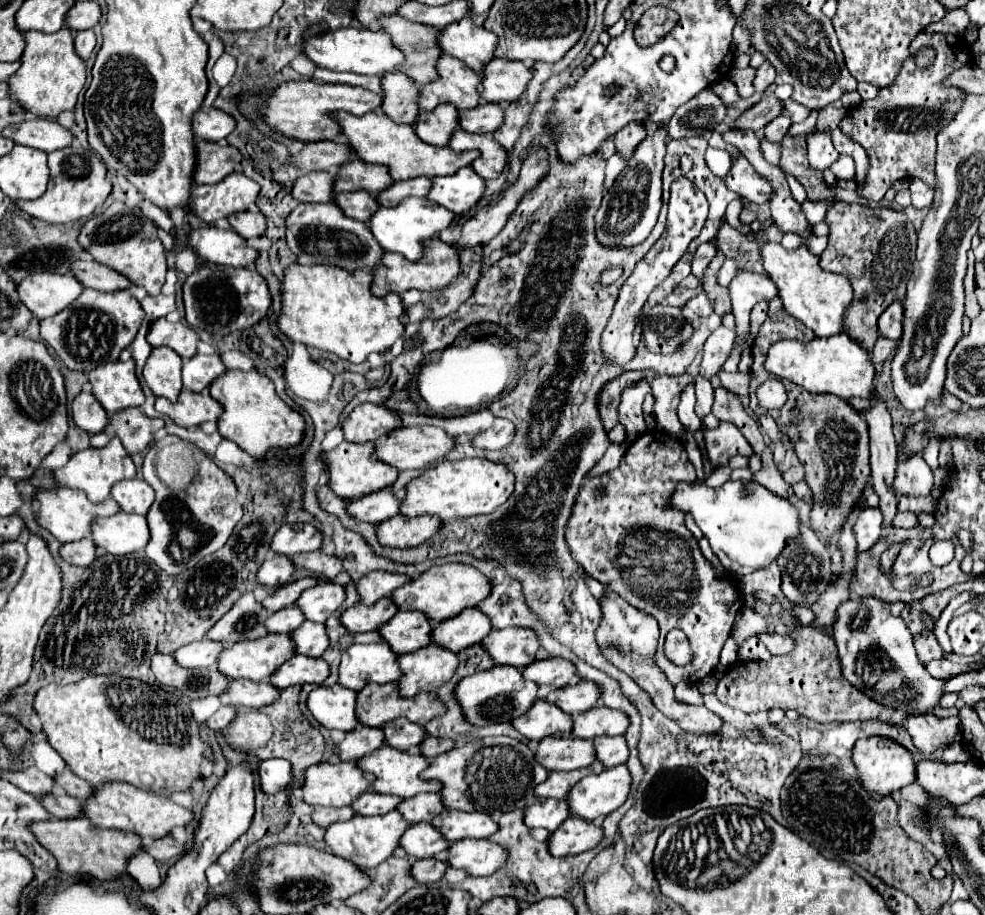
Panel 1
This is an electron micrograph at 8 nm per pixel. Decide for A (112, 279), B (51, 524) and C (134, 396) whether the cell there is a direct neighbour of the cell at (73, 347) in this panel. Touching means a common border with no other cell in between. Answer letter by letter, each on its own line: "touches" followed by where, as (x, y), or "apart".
A: touches (105, 291)
B: apart
C: touches (102, 364)

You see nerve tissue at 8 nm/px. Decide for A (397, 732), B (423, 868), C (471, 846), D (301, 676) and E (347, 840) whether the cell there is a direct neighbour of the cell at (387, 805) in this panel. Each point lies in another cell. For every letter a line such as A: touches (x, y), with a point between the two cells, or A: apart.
A: apart
B: apart
C: apart
D: apart
E: touches (376, 815)

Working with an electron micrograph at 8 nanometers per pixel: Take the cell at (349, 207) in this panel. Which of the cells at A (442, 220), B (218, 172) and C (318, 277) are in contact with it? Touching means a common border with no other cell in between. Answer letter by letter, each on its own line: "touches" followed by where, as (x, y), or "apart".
A: touches (373, 215)
B: apart
C: apart

